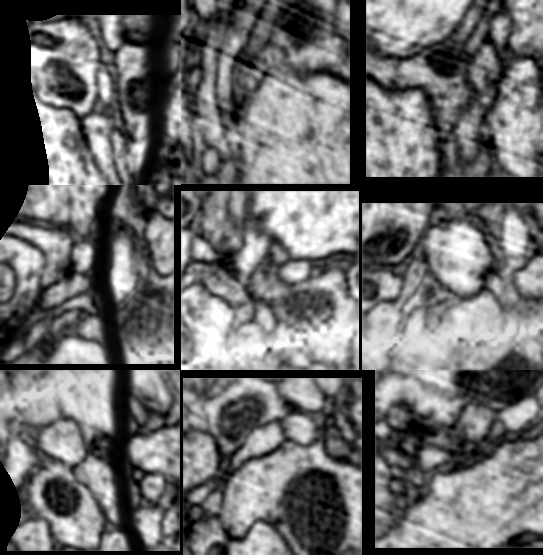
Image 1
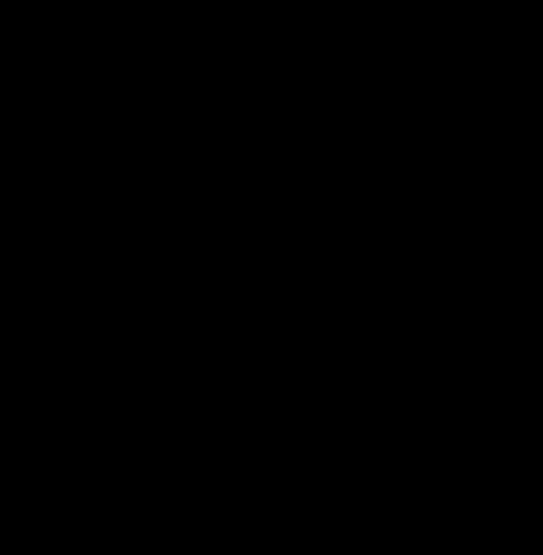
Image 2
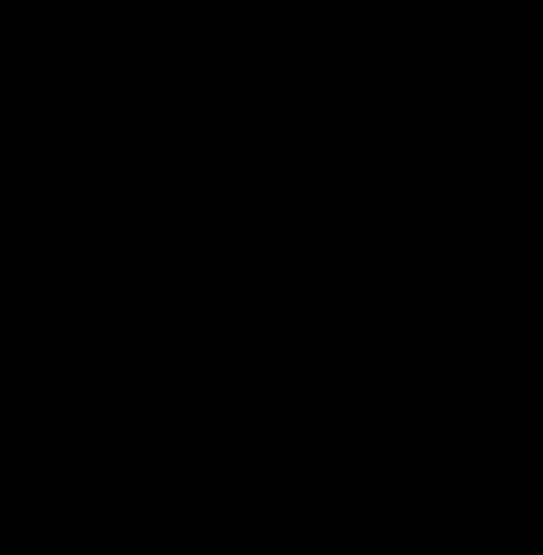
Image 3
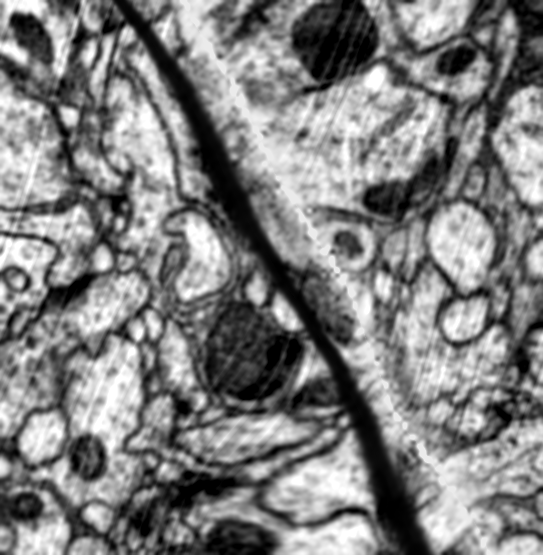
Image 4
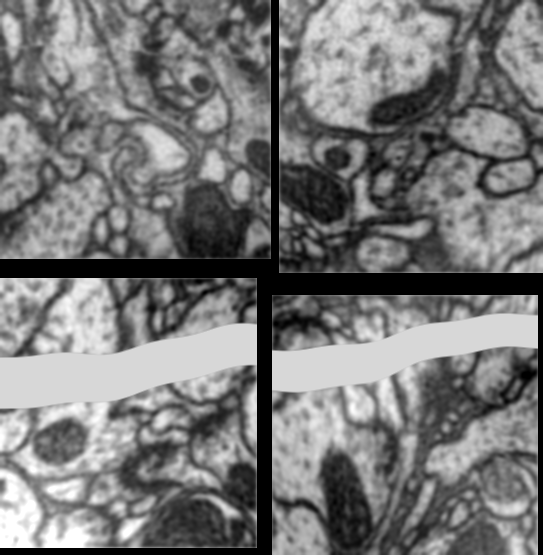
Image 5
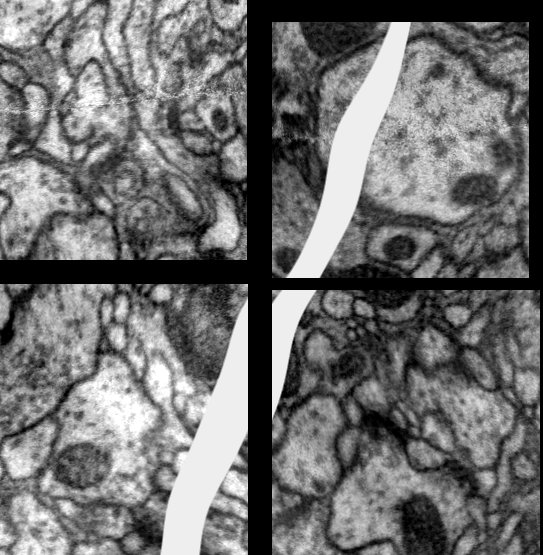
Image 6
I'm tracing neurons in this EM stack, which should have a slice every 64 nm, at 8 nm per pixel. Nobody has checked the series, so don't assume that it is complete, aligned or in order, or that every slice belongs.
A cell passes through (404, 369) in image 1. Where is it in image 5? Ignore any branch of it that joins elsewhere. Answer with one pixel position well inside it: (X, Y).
(480, 227)

